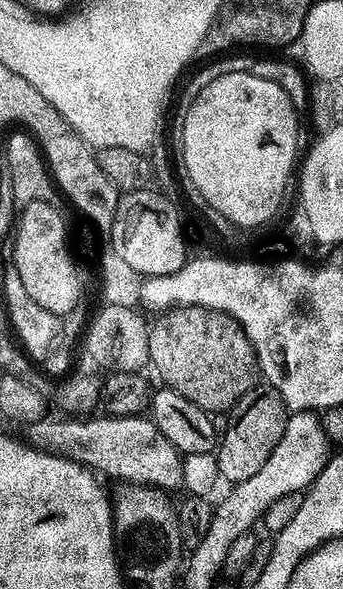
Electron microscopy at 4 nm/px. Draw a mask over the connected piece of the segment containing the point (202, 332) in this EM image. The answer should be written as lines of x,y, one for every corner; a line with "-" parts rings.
175,306
174,309
167,310
155,318
158,319
150,326
148,340
150,366
158,369
159,376
166,381
163,383
169,389
180,392
180,396
192,400
192,404
196,404
201,410
229,412
256,385
256,379
260,374
258,356
244,328
231,314
207,306

